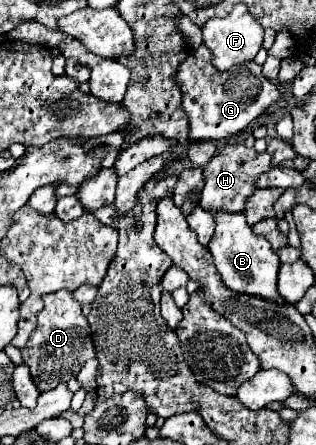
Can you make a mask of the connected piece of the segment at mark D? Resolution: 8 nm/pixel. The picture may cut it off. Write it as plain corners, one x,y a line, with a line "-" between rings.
58,290
44,296
44,308
38,314
38,326
30,336
26,350
22,350
22,358
24,364
28,364
36,386
58,386
68,382
80,372
86,360
94,358
90,326
80,304
72,298
72,292

